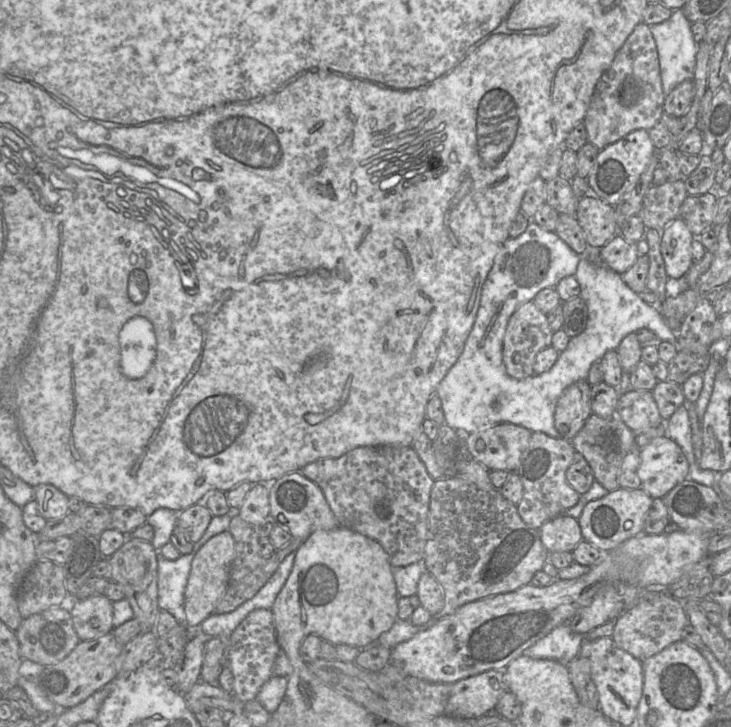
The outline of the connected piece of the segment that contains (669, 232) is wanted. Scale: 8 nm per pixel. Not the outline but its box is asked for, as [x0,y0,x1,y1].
[661,218,695,279]

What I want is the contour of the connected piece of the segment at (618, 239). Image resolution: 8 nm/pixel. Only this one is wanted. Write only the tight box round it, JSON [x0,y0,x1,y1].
[599,233,638,274]

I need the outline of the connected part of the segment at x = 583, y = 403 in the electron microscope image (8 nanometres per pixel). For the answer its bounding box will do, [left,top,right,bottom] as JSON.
[555,380,591,441]

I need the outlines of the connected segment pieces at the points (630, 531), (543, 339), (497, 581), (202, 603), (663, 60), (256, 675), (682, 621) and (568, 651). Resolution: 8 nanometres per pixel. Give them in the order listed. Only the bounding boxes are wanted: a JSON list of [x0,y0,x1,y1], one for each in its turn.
[[578,487,653,553],[503,300,554,379],[422,477,549,618],[184,530,234,627],[649,10,698,95],[228,609,281,702],[611,594,687,662],[523,623,584,665]]

